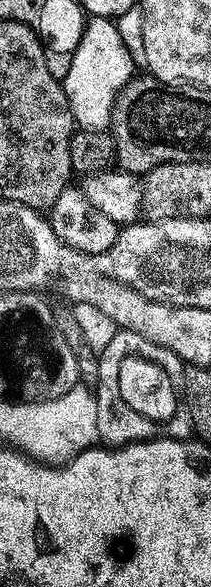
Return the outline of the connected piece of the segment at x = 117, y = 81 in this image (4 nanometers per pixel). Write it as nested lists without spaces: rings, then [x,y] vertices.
[[[90,17],[77,49],[68,61],[69,71],[65,78],[63,74],[63,85],[74,123],[82,130],[109,130],[113,101],[135,74],[135,63],[119,36],[116,21],[112,18]]]

